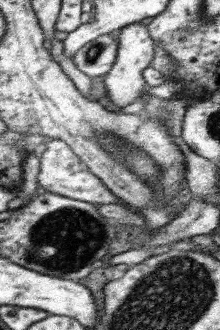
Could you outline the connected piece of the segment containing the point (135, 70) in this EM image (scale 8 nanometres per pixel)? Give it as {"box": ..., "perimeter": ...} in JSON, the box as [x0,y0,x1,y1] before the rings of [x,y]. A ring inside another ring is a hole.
{"box":[104,22,155,109],"perimeter":[[[141,22],[125,26],[117,39],[119,43],[117,60],[115,60],[114,68],[104,78],[104,84],[110,101],[122,109],[141,99],[142,94],[149,88],[144,72],[155,58],[155,40],[148,31],[148,27]]]}

